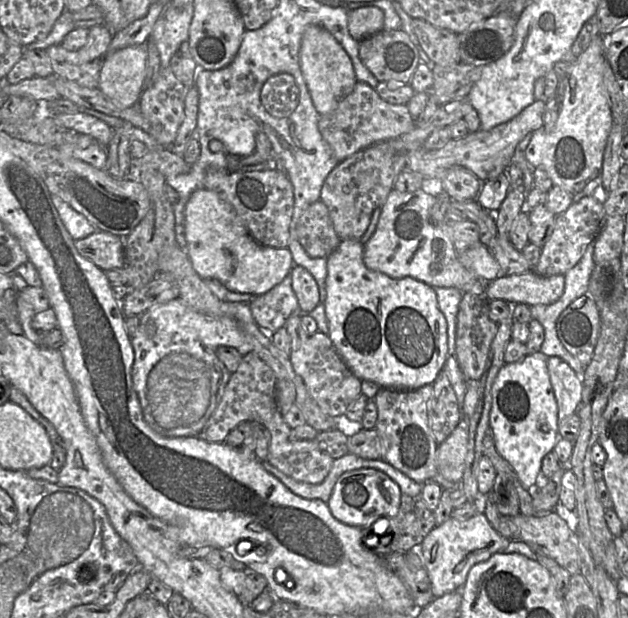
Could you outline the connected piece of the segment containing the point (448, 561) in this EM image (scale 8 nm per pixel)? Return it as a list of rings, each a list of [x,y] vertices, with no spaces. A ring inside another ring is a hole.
[[[484,513],[466,520],[450,517],[443,524],[434,527],[418,547],[434,598],[462,589],[469,570],[505,549],[510,541],[490,525]]]

